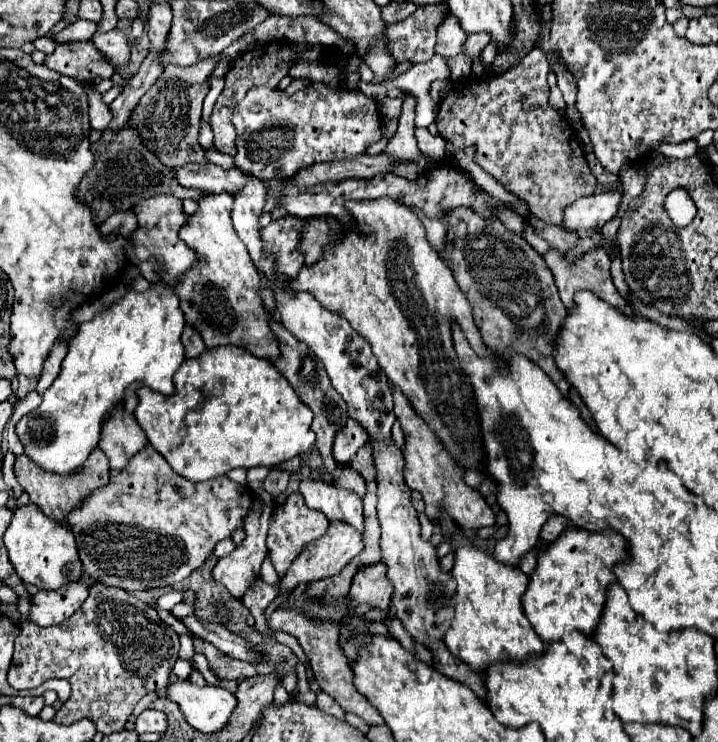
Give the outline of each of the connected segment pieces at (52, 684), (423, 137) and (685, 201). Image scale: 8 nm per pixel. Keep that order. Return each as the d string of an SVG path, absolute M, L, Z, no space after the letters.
M48 680L48 684L44 684L44 686L42 686L42 692L38 692L38 694L42 696L46 690L56 690L60 702L64 702L64 700L70 698L70 686L68 686L68 682L64 682L64 680Z
M416 128L416 140L424 156L432 160L440 160L446 156L446 142L440 136L432 136L426 128Z
M678 186L676 190L672 190L672 192L664 198L664 210L666 210L668 218L670 218L678 228L688 226L688 222L692 222L692 218L696 216L696 204L692 202L688 190L684 190L682 186Z

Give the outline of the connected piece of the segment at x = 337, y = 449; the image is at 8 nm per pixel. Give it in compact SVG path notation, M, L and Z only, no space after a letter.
M348 420L344 430L340 432L340 436L336 434L336 440L334 440L334 458L338 462L350 462L350 458L358 452L360 446L364 446L368 440L368 432L360 426L360 422L356 420Z

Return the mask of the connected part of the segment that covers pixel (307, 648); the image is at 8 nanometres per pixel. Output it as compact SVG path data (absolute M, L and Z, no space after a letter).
M276 610L268 618L268 626L272 630L282 630L282 632L288 632L294 638L298 638L304 654L308 656L308 660L312 664L312 670L316 674L316 682L320 684L322 692L330 694L340 704L340 708L344 712L352 712L352 714L360 716L370 726L384 726L386 724L384 718L380 716L380 712L374 710L374 706L354 686L352 668L350 668L348 660L344 658L344 654L342 654L342 650L338 646L338 630L336 630L336 624L316 624L316 622L306 620L302 614L296 614L294 610Z

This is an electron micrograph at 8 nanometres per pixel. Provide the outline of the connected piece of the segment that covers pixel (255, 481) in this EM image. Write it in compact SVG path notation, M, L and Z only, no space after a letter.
M258 466L258 468L250 468L248 470L248 484L252 484L252 488L262 488L264 486L264 478L268 476L270 468L264 468L264 466Z

